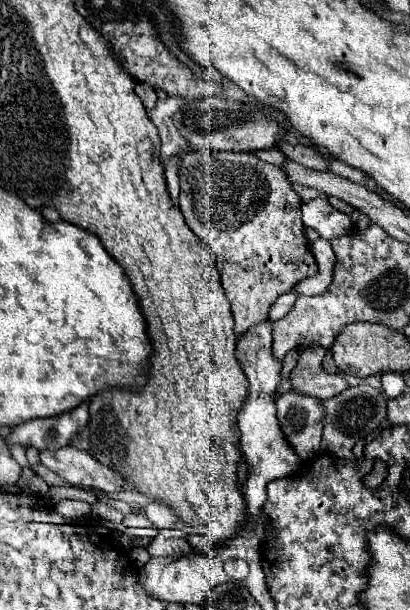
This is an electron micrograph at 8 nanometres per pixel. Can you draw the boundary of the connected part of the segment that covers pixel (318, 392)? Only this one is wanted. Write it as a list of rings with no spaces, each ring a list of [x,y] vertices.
[[[325,348],[301,352],[301,358],[291,374],[291,390],[325,400],[325,398],[337,396],[347,388],[347,382],[339,374],[327,374],[323,370],[321,364],[323,364],[325,352],[327,352]]]

